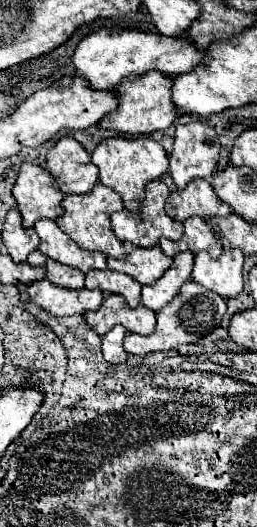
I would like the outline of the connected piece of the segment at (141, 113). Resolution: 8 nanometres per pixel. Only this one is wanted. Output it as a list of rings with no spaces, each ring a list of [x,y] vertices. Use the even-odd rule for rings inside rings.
[[[147,72],[141,78],[135,80],[125,80],[119,84],[119,106],[115,112],[107,114],[99,126],[113,130],[117,134],[127,134],[127,136],[143,136],[151,134],[155,130],[165,130],[171,126],[171,122],[179,116],[173,100],[171,100],[171,86],[173,78],[167,74],[159,72]]]

